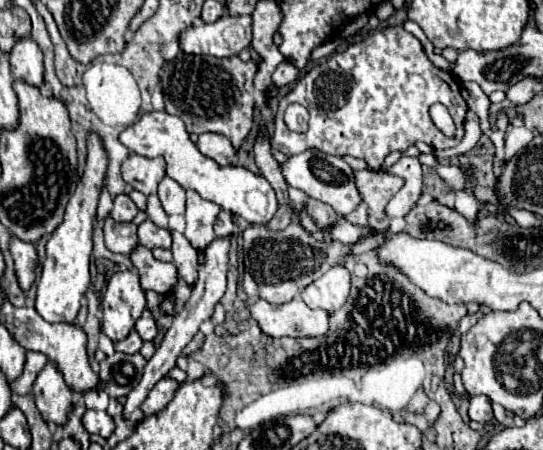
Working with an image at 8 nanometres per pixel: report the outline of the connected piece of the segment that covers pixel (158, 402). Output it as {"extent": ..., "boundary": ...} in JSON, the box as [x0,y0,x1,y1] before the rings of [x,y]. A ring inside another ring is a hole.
{"extent":[141,377,179,417],"boundary":[[[163,377],[147,395],[147,399],[141,403],[141,411],[145,417],[149,415],[155,415],[157,411],[165,409],[167,403],[173,399],[175,391],[179,389],[179,383],[171,377]]]}

